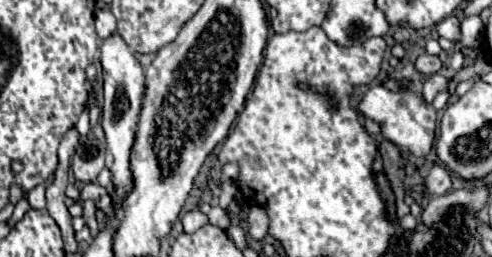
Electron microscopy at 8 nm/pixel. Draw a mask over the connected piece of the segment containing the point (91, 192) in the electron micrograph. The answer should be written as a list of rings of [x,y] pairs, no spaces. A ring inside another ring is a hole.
[[[89,182],[81,188],[81,194],[79,194],[79,200],[67,200],[67,206],[75,204],[75,202],[85,202],[85,200],[97,200],[99,196],[103,194],[103,188],[95,182]]]

